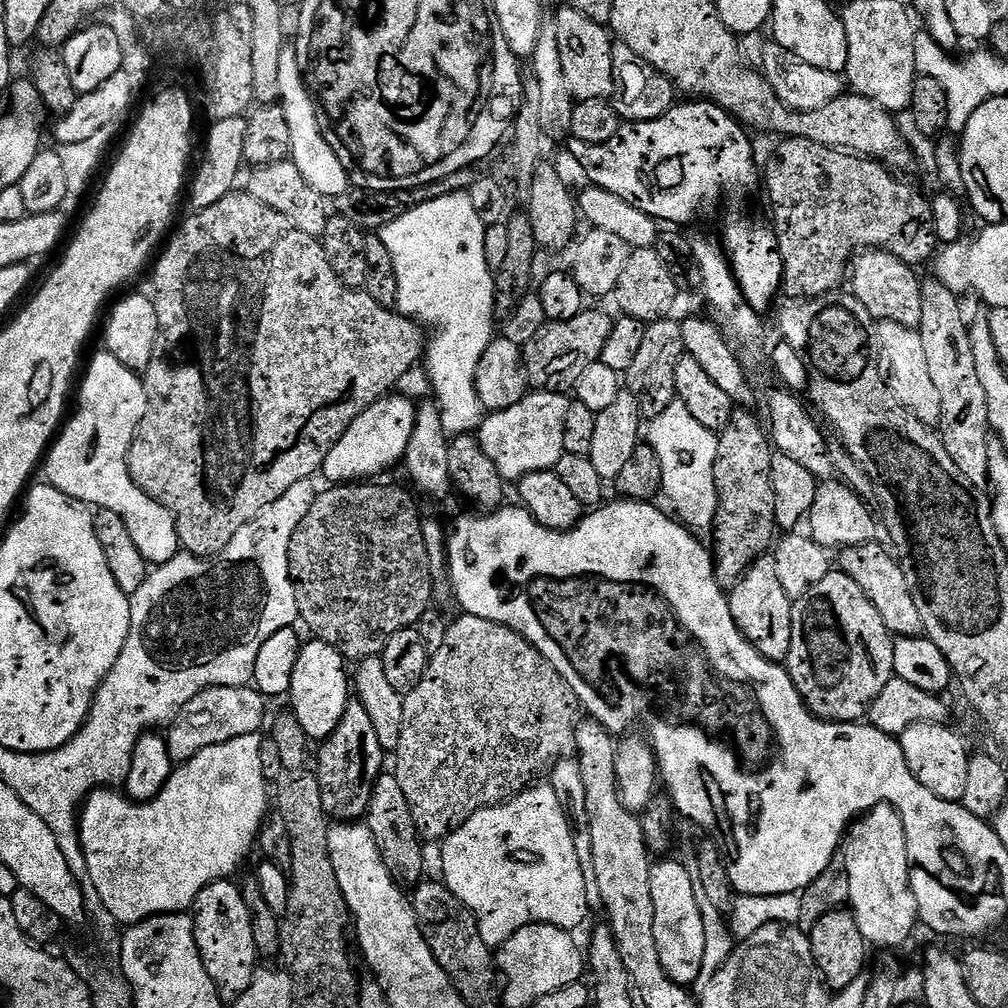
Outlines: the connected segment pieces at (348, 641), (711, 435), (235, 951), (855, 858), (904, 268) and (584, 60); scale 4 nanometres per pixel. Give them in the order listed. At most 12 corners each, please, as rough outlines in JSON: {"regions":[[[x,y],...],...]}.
{"regions":[[[404,488],[321,491],[290,538],[299,619],[345,661],[434,604]],[[679,402],[646,440],[663,495],[685,528],[707,533],[719,506],[717,433]],[[226,879],[196,896],[198,954],[228,1006],[258,971],[250,910]],[[875,804],[842,841],[848,904],[869,945],[896,948],[920,919],[906,826]],[[868,250],[850,264],[850,291],[873,321],[919,329],[921,277]],[[573,8],[554,21],[573,101],[611,97],[614,40]]]}

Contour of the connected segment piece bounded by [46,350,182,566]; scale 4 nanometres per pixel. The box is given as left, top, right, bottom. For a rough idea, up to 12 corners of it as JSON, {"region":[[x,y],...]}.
{"region":[[107,350],[47,453],[46,480],[114,510],[142,558],[182,549],[128,451],[143,379]]}

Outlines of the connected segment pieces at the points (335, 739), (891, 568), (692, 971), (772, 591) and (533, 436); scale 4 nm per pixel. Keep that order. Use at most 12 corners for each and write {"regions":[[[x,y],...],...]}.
{"regions":[[[349,699],[316,758],[333,821],[367,817],[385,771],[366,706]],[[883,543],[854,544],[838,560],[874,602],[893,637],[918,636],[922,614]],[[653,863],[654,942],[664,975],[695,985],[706,958],[698,885]],[[775,555],[727,593],[738,630],[767,660],[787,661],[793,600]],[[532,390],[485,415],[480,445],[505,481],[555,469],[569,401]]]}

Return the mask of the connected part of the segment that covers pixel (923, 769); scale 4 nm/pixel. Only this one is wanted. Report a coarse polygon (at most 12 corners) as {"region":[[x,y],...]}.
{"region":[[947,723],[898,739],[906,766],[938,798],[963,801],[970,751]]}

